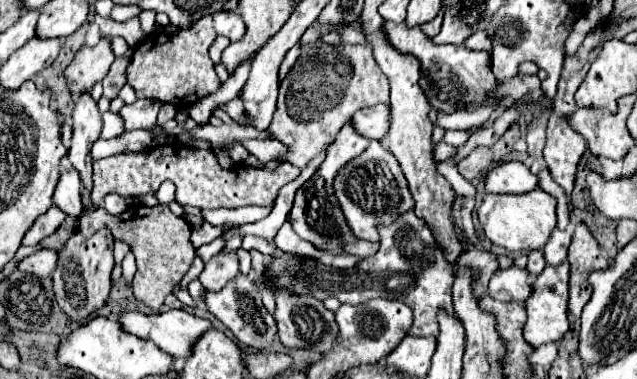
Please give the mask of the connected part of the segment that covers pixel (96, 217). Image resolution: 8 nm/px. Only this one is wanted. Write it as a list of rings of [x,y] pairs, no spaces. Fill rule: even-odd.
[[[135,205],[123,211],[121,215],[109,215],[105,209],[93,209],[85,217],[67,217],[63,225],[55,231],[55,235],[43,239],[37,249],[55,249],[61,251],[71,235],[79,233],[83,237],[91,237],[101,227],[109,227],[113,237],[117,241],[123,241],[131,247],[135,259],[137,259],[137,273],[133,279],[133,295],[151,307],[153,311],[159,311],[165,297],[171,293],[171,289],[183,279],[187,269],[191,267],[191,261],[195,259],[195,247],[191,243],[191,225],[183,219],[171,213],[167,205]]]

